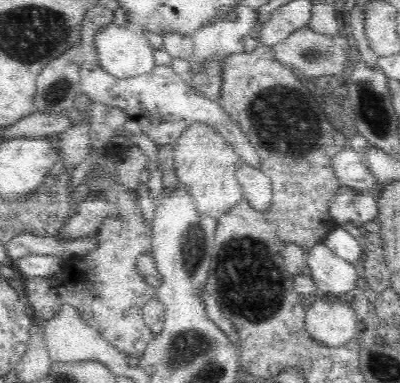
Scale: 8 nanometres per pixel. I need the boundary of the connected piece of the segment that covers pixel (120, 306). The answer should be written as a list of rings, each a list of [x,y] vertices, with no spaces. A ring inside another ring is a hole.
[[[108,143],[103,152],[97,155],[91,174],[85,178],[85,181],[95,179],[90,186],[91,197],[103,195],[109,203],[117,205],[120,212],[119,216],[109,216],[97,228],[97,234],[93,236],[97,241],[97,250],[87,256],[71,256],[63,262],[55,276],[27,276],[24,284],[30,301],[29,312],[33,317],[48,321],[61,306],[71,305],[79,311],[85,323],[91,325],[123,356],[140,359],[154,340],[152,330],[142,317],[142,308],[154,298],[156,288],[145,282],[144,276],[137,272],[136,264],[140,254],[152,250],[152,227],[151,222],[146,222],[142,216],[135,189],[114,180],[116,164],[125,153],[125,148],[109,147]]]

